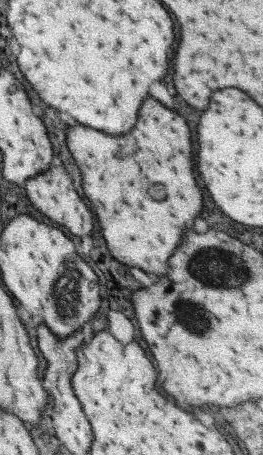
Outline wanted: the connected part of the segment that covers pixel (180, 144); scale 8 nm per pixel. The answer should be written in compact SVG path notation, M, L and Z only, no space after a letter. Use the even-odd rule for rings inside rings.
M149 96L141 104L137 126L125 136L109 136L85 126L67 126L67 148L79 164L83 190L95 204L101 234L113 252L111 256L143 272L167 274L169 266L165 260L181 242L181 232L191 228L193 218L203 210L195 162L191 160L191 130L185 118ZM153 184L167 186L167 200L151 200L147 190Z

